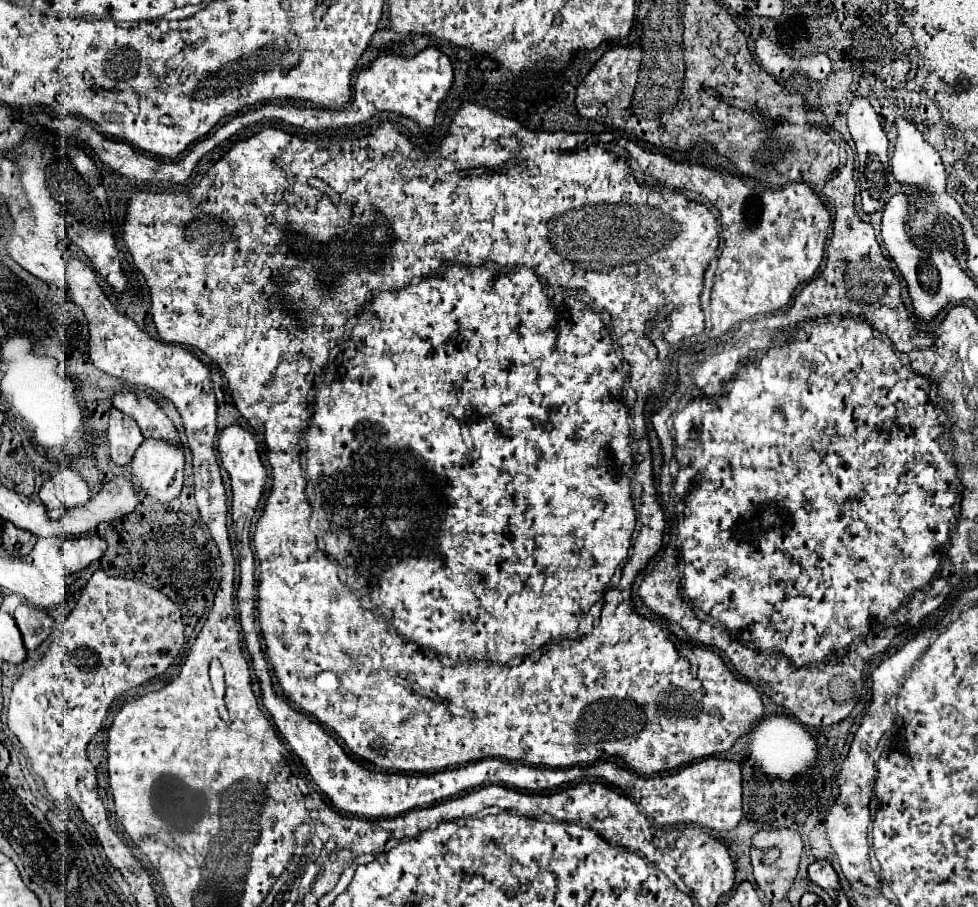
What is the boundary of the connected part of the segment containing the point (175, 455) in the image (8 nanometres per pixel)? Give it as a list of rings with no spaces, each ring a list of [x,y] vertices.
[[[147,438],[131,460],[131,474],[137,478],[141,490],[157,502],[171,502],[183,488],[183,450],[175,442],[163,438]]]

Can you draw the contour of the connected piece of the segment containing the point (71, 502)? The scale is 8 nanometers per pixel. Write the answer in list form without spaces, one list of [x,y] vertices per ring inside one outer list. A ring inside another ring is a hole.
[[[61,466],[53,476],[53,484],[57,486],[57,494],[61,494],[61,502],[67,510],[83,506],[83,502],[89,502],[91,498],[85,480],[73,468]]]

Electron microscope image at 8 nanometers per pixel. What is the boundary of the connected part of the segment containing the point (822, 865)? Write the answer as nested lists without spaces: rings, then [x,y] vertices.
[[[815,860],[809,866],[809,880],[815,882],[817,886],[821,886],[823,890],[839,890],[839,878],[837,872],[833,870],[833,866],[827,860]]]

